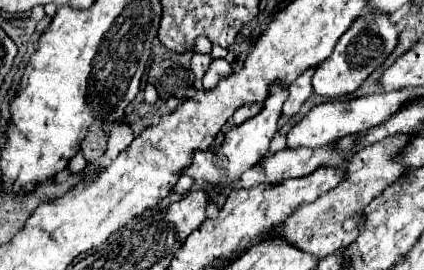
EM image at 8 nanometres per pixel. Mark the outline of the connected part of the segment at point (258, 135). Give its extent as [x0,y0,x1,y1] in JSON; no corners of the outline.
[182,83,288,187]

